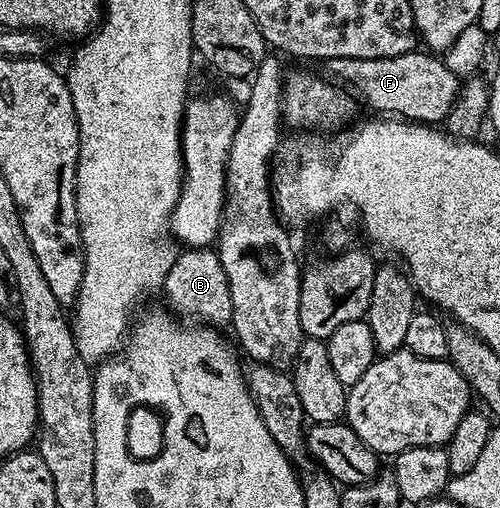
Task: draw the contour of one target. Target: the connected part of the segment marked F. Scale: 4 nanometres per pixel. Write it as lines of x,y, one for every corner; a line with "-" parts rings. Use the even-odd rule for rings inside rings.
430,52
418,53
391,58
328,58
321,63
320,70
327,79
349,88
364,100
366,97
374,110
387,110
390,113
387,115
419,124
445,123
448,112
458,99
460,80
448,72
441,57

